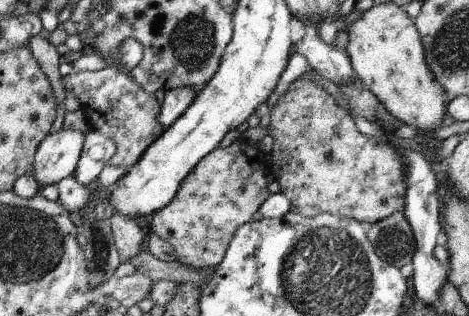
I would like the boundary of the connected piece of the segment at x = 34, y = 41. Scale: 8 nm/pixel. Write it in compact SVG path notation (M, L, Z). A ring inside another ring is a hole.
M37 34L30 37L30 41L26 43L26 47L30 49L30 53L38 61L38 65L40 65L44 75L46 75L48 81L51 83L54 95L60 101L60 106L65 106L67 93L66 87L62 85L63 75L58 71L60 56L58 56L56 46L50 43L48 39Z

